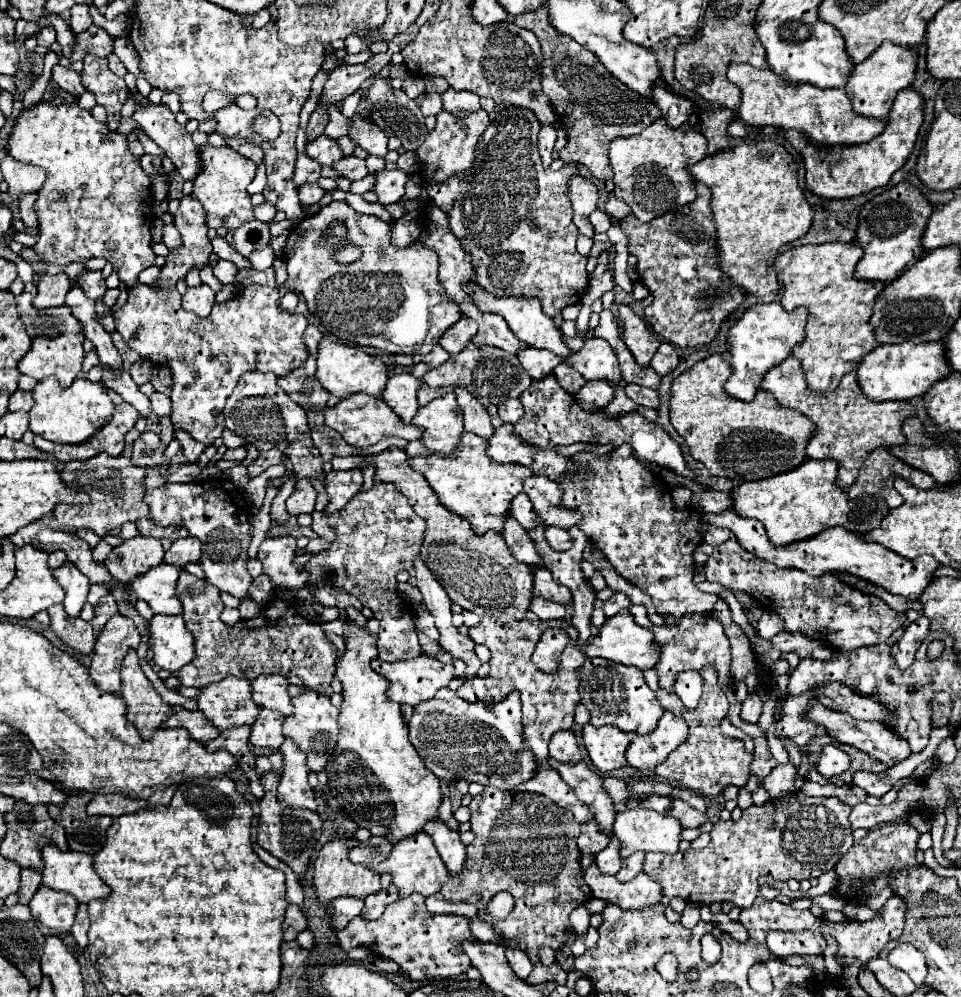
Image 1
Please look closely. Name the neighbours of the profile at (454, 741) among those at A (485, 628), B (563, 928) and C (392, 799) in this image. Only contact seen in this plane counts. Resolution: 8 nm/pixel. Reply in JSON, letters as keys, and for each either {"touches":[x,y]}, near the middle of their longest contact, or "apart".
{"A":{"touches":[521,725]},"B":{"touches":[499,788]},"C":{"touches":[421,758]}}

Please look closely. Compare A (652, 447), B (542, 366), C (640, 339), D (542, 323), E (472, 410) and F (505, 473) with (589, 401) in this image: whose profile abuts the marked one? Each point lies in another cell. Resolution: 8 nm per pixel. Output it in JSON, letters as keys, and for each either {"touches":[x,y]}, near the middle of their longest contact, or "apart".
{"A":{"touches":[585,408]},"B":"apart","C":"apart","D":"apart","E":"apart","F":"apart"}

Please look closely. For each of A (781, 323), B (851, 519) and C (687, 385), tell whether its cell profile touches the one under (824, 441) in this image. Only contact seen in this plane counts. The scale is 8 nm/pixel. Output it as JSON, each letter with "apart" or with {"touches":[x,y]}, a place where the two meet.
{"A":{"touches":[771,369]},"B":{"touches":[837,470]},"C":{"touches":[797,411]}}

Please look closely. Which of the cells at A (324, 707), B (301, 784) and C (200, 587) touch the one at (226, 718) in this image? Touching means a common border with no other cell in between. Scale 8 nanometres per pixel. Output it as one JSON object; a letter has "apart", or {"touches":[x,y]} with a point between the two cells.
{"A":"apart","B":"apart","C":{"touches":[226,677]}}

